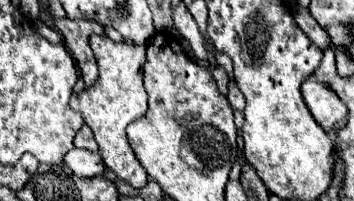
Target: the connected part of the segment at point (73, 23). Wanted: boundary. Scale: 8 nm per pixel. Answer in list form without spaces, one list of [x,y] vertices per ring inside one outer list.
[[[68,18],[58,20],[54,24],[62,32],[66,48],[72,50],[72,56],[78,62],[78,68],[80,68],[80,74],[82,74],[86,86],[94,84],[94,80],[98,76],[98,68],[96,68],[94,54],[88,46],[88,38],[92,34],[102,34],[102,26],[96,22],[88,22],[88,20],[68,20]]]

